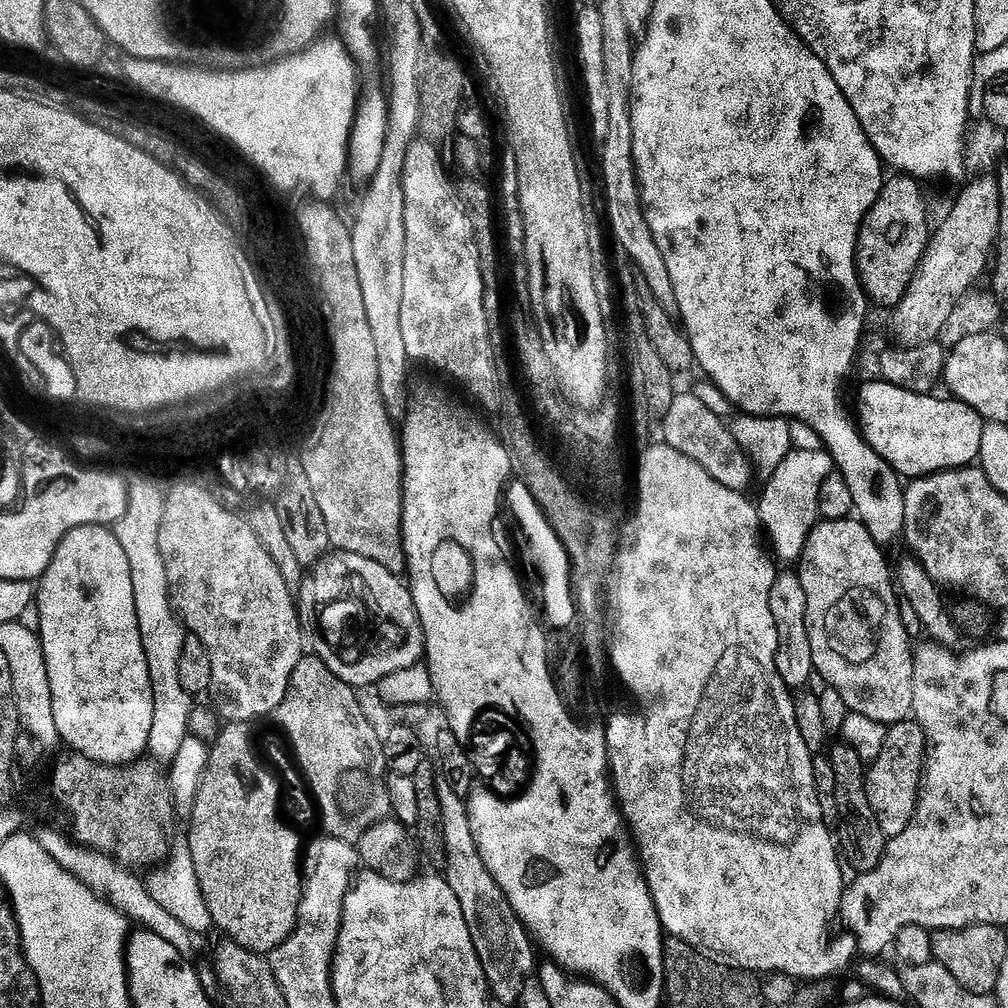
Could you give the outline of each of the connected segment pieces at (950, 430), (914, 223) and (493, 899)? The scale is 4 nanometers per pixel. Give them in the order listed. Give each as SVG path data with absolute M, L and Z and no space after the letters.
M876 380L860 392L858 420L865 439L876 453L905 477L963 468L971 465L980 455L982 430L986 421L963 401L947 399L923 396L920 392L911 392L908 388Z
M896 174L889 179L874 202L874 206L864 219L860 228L860 243L858 245L858 260L862 265L862 279L868 289L869 297L880 304L895 305L904 297L904 293L911 286L921 261L927 254L929 241L933 237L934 224L928 221L928 200L920 189L921 181L908 174Z
M474 856L474 860L454 860L454 866L448 868L446 879L462 905L466 924L474 940L475 952L487 978L489 993L495 1001L497 999L506 1006L517 1007L522 1001L528 981L535 979L538 974L538 952L521 916L508 900L496 877L489 871L483 856Z

